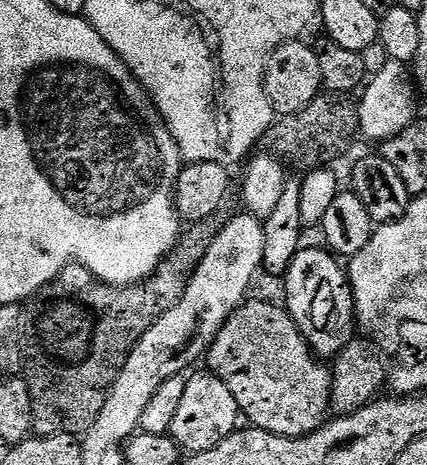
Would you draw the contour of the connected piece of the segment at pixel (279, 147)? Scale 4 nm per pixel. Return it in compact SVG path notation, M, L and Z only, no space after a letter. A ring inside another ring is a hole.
M326 90L296 115L281 115L275 119L262 140L279 159L300 162L302 169L309 170L334 163L332 161L345 150L358 131L358 108L353 95L349 92Z

